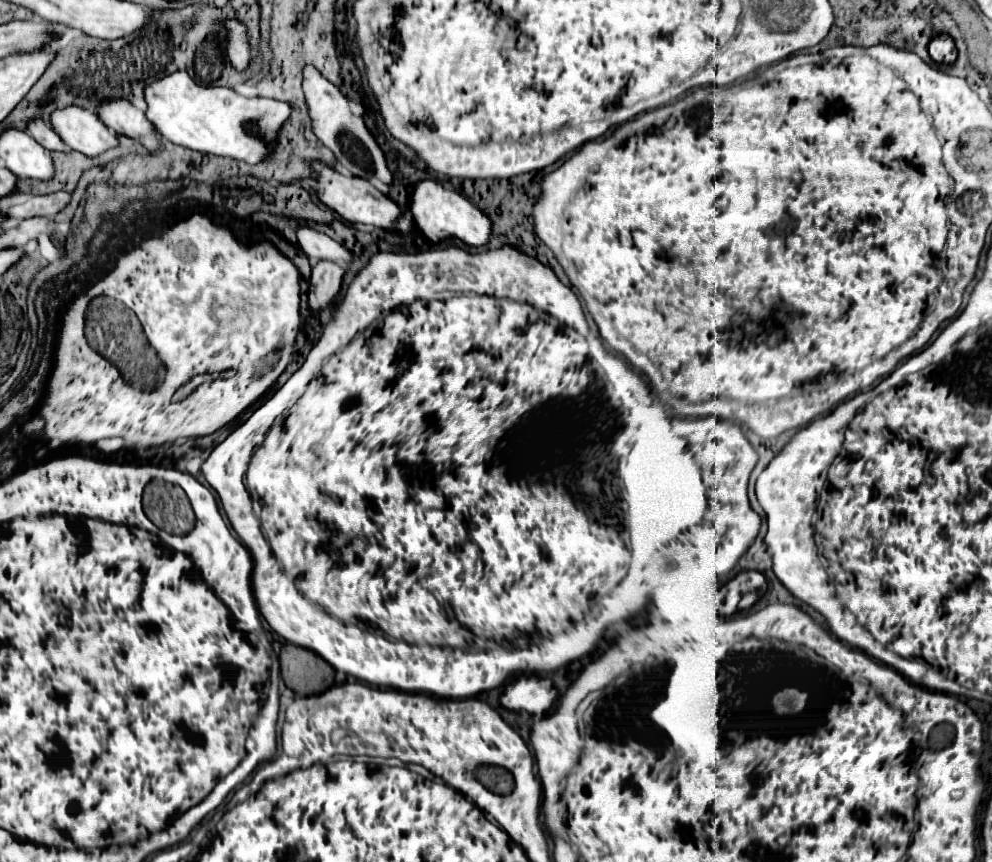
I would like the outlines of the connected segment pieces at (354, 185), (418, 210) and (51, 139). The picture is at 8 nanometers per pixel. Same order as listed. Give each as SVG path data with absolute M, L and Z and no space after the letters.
M315 162L313 168L315 168L315 174L319 174L317 176L317 182L319 182L319 188L321 188L319 198L325 206L339 212L349 222L361 222L361 224L369 224L369 226L375 226L375 228L381 228L381 230L387 230L387 232L403 234L397 226L399 220L403 218L403 210L391 198L387 198L375 186L371 186L367 180L347 178L347 176L319 164L319 162Z
M423 180L417 184L417 188L411 196L411 210L413 210L413 218L419 226L419 230L435 244L457 238L463 244L467 244L469 248L481 248L481 246L489 244L489 240L493 238L493 224L491 224L489 216L483 214L479 208L475 208L465 196L461 196L455 190L443 188L435 180Z
M35 120L35 124L31 124L29 134L47 150L53 150L53 152L69 152L71 150L51 126L43 124L43 120Z

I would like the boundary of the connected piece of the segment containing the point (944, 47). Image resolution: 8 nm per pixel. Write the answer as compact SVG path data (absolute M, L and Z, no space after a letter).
M935 36L929 44L929 56L937 64L953 64L957 60L957 48L949 36Z

